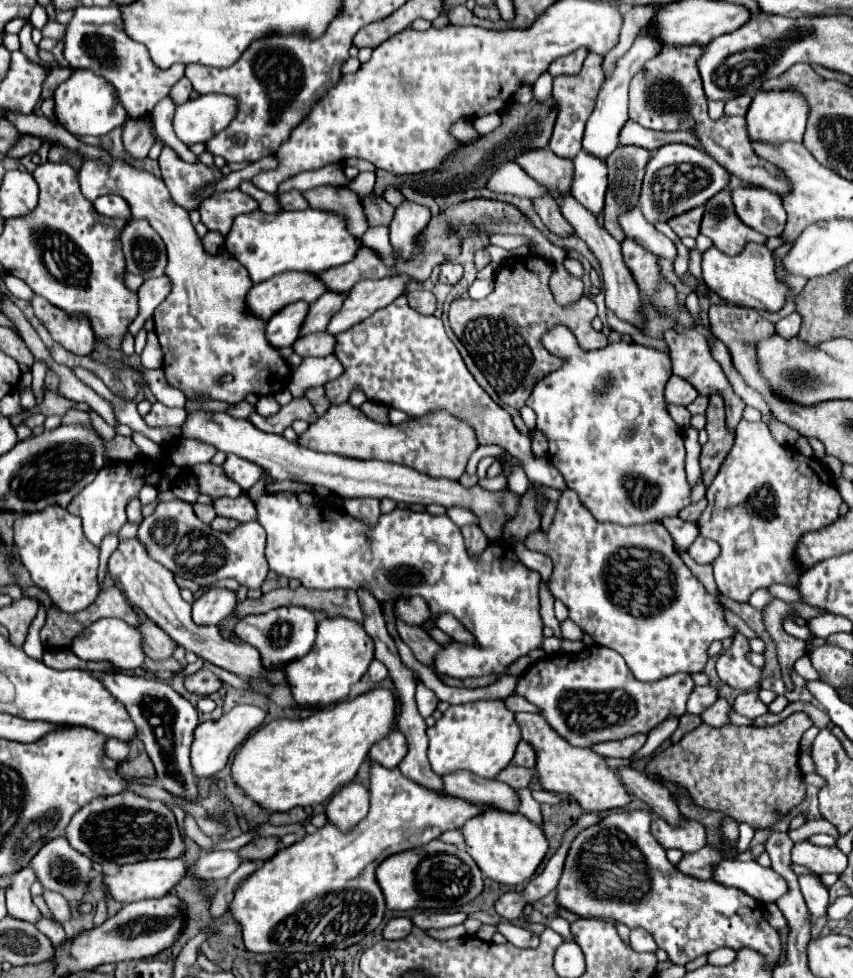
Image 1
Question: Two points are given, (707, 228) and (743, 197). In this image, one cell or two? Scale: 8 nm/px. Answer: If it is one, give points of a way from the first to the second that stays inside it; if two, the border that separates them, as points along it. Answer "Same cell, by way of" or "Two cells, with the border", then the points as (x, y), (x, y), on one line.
Two cells, with the border (731, 191), (738, 218), (750, 228), (761, 232), (767, 237)

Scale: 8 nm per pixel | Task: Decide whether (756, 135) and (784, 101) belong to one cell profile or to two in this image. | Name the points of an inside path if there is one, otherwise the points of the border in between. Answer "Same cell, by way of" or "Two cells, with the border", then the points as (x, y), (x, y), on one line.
Same cell, by way of (756, 123), (772, 101)

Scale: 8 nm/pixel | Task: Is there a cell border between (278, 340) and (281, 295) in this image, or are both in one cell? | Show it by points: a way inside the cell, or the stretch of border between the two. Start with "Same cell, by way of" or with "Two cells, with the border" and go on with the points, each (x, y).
Two cells, with the border (265, 321), (268, 321), (274, 314), (280, 312), (282, 308), (286, 308), (287, 305), (290, 306), (290, 304), (295, 304), (299, 301), (309, 305)

